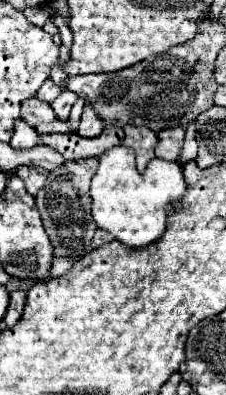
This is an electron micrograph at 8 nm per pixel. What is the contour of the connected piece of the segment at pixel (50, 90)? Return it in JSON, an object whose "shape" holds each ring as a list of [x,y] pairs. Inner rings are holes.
{"shape":[[[47,79],[47,81],[39,87],[37,97],[39,97],[41,101],[45,101],[45,103],[51,103],[51,101],[55,101],[55,97],[59,97],[59,93],[61,93],[61,87],[57,87],[51,79]]]}

